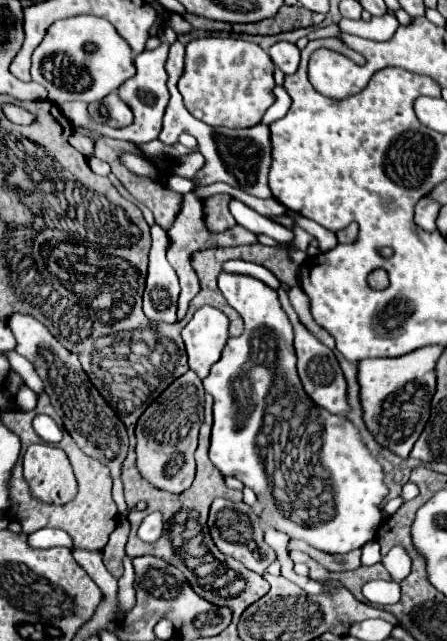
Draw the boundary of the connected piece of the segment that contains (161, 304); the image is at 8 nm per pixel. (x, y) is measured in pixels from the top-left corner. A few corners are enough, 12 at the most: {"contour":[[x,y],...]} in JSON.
{"contour":[[152,225],[144,313],[176,321],[178,275],[166,259],[168,233]]}

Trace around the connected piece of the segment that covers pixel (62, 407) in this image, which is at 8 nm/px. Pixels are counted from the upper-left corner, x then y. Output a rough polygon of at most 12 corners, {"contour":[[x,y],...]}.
{"contour":[[12,313],[16,351],[44,379],[64,429],[120,475],[128,433],[114,409],[36,317]]}

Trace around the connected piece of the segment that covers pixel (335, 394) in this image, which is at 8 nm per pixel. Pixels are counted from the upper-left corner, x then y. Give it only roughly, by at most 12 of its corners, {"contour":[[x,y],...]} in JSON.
{"contour":[[278,289],[294,327],[298,375],[324,409],[346,413],[346,379],[334,351],[298,319]]}

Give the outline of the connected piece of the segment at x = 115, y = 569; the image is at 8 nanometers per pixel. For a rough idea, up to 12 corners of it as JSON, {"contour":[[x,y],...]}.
{"contour":[[120,519],[104,547],[104,565],[112,575],[124,573],[122,559],[130,523]]}

